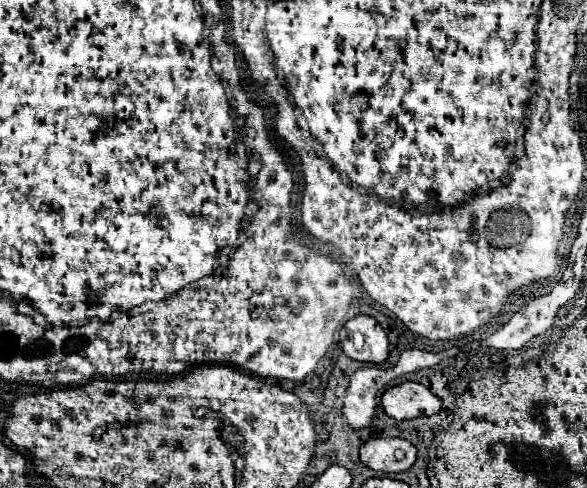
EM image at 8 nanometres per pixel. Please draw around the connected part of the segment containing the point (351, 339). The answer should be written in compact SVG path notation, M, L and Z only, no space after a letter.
M357 316L341 328L341 348L359 362L383 364L389 358L387 334L371 316Z

